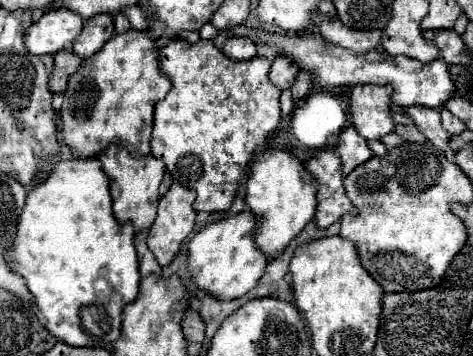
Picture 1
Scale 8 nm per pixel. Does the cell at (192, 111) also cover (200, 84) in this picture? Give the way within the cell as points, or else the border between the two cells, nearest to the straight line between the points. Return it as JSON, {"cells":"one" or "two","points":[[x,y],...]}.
{"cells":"one","points":[[195,103]]}

